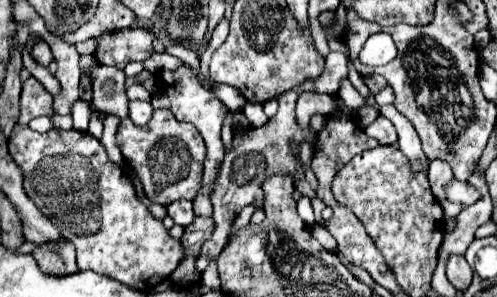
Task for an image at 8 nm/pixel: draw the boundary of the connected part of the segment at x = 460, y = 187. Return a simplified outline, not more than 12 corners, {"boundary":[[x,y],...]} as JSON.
{"boundary":[[453,178],[445,184],[447,200],[465,206],[479,200],[469,182]]}

